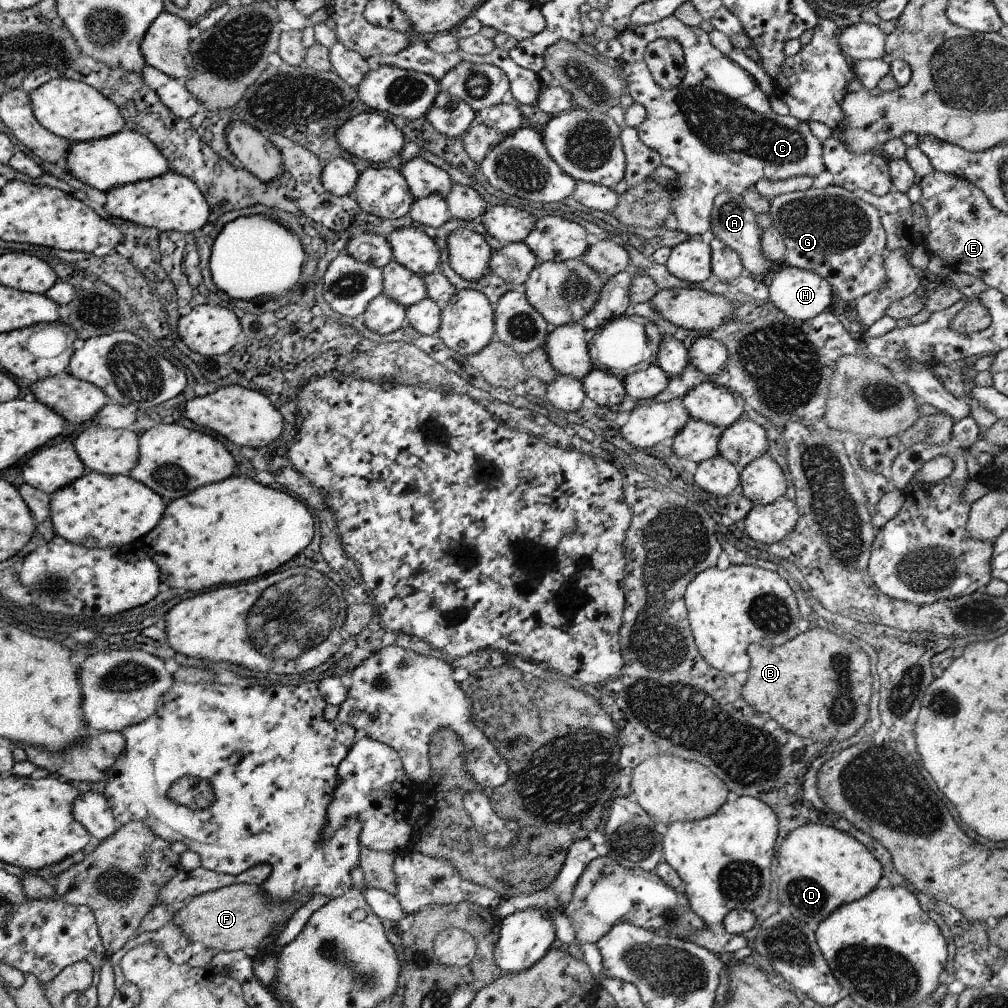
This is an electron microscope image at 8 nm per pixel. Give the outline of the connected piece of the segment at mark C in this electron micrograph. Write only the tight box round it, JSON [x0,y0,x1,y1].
[618,16,825,236]

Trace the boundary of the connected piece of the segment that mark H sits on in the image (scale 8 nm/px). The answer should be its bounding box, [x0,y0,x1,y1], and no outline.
[767,263,832,320]

